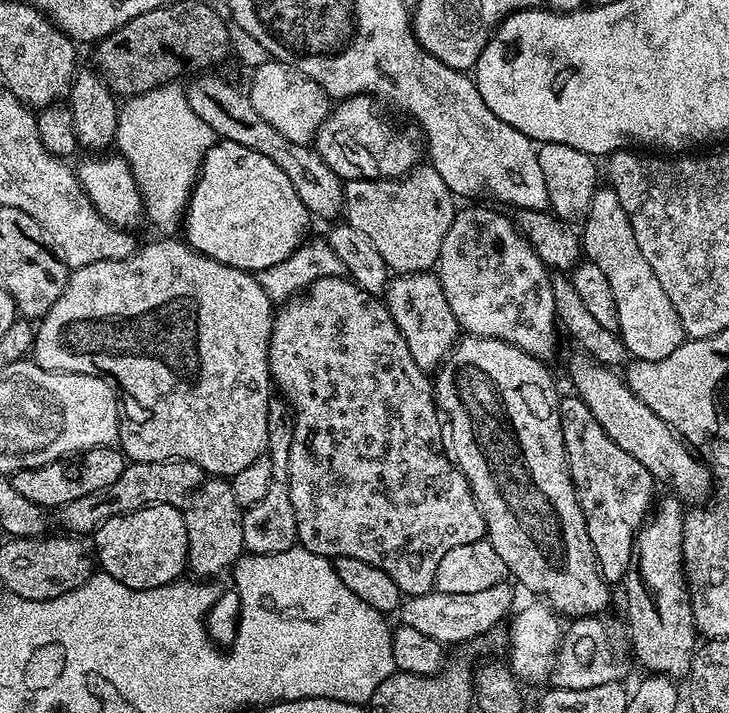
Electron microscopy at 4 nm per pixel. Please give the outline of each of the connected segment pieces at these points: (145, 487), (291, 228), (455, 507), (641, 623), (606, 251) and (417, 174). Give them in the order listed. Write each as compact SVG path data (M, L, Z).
M159 460L158 462L132 462L123 470L120 477L102 490L94 490L94 494L82 494L82 498L74 498L70 502L55 509L54 516L61 524L63 531L84 538L84 535L95 533L110 518L118 518L122 514L134 514L150 506L174 506L180 508L187 504L192 492L204 481L206 473L198 465L189 460Z
M220 140L208 149L200 164L192 196L182 217L182 232L188 235L189 248L219 264L255 274L274 266L274 262L282 262L295 248L301 247L308 220L310 213L302 206L302 198L294 194L290 178L286 178L270 158L262 158L262 154L246 150L246 146L238 146L238 142Z
M340 274L318 278L309 288L283 301L275 309L272 318L272 333L268 336L268 374L271 383L275 387L276 384L280 387L281 394L285 396L283 399L290 405L292 415L288 481L299 547L319 556L329 558L345 556L358 558L358 562L370 562L370 566L378 566L378 570L386 570L386 574L390 574L390 578L398 582L398 590L405 597L421 596L433 591L436 586L438 562L442 562L442 557L449 550L454 550L454 546L485 539L484 519L478 510L478 502L466 478L450 459L449 453L442 447L442 420L436 411L433 381L420 369L418 362L410 358L410 350L406 350L406 342L398 326L394 326L387 307L377 297L362 291L351 278L345 278Z
M667 494L661 495L655 501L654 507L645 520L644 525L641 526L640 532L636 536L636 541L632 547L632 564L628 568L628 575L626 577L626 585L628 584L628 632L632 635L632 648L636 651L636 660L649 673L657 676L666 676L671 678L687 677L688 671L692 669L692 659L698 647L698 633L696 631L696 624L694 622L694 614L692 613L692 603L688 597L688 584L684 581L684 555L682 554L682 534L684 533L684 518L686 515L686 508L683 503L675 495Z
M597 187L588 212L584 215L582 227L583 255L594 266L598 266L598 270L606 274L606 282L610 282L610 291L614 294L614 306L618 312L620 339L635 359L666 358L679 344L684 343L684 327L670 298L666 298L666 290L662 290L658 278L654 278L650 262L642 258L630 218L626 210L622 210L622 202L618 202L618 194L614 194L611 187Z
M417 166L413 168L408 175L401 176L399 180L349 180L344 185L343 219L354 230L366 234L366 238L374 244L374 250L378 250L378 254L382 254L386 267L396 274L403 274L405 272L426 272L435 269L437 265L439 265L442 238L446 238L446 230L450 230L450 222L454 222L457 211L457 201L454 199L451 190L446 186L446 182L442 182L442 174L438 174L438 170L434 170L430 166L424 166L424 168L423 166Z

